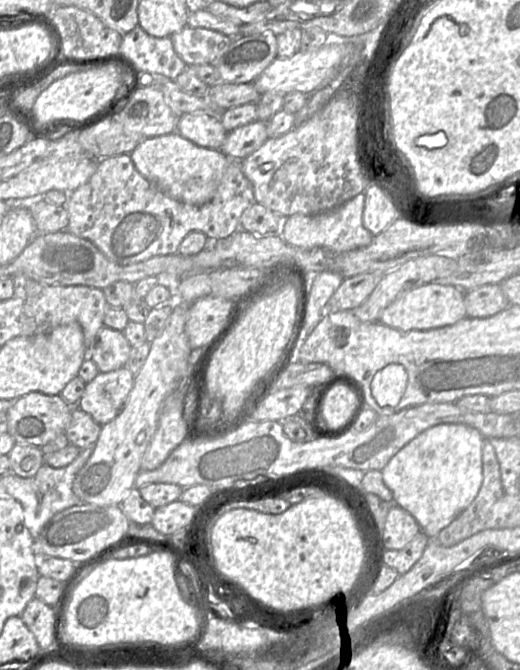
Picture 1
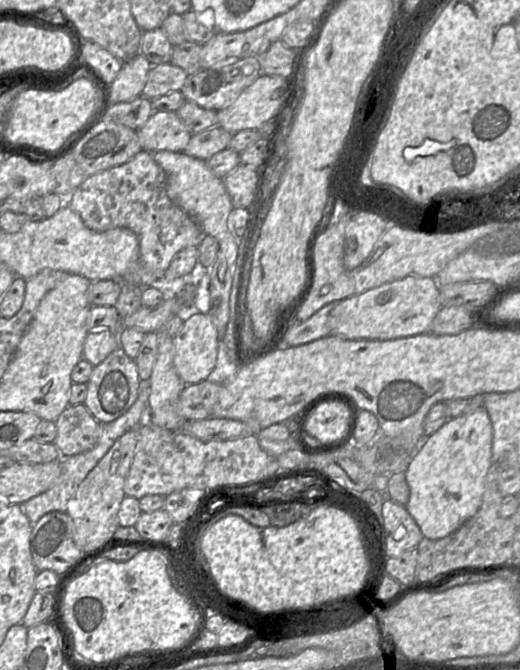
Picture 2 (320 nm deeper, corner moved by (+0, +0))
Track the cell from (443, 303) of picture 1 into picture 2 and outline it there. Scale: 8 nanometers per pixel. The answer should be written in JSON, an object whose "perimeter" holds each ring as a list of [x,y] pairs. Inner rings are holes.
{"perimeter":[[[408,275],[338,301],[328,316],[330,335],[349,340],[390,340],[427,333],[441,309],[440,286],[433,277]]]}

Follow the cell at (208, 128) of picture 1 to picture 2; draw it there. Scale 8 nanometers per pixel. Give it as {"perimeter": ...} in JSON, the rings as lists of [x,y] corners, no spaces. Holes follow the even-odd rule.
{"perimeter":[[[154,112],[138,131],[143,150],[184,152],[192,134],[176,112]]]}

